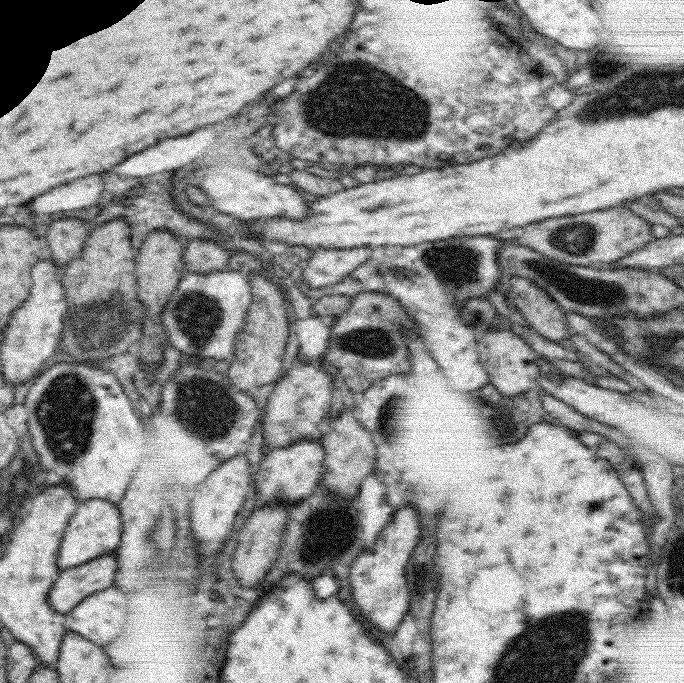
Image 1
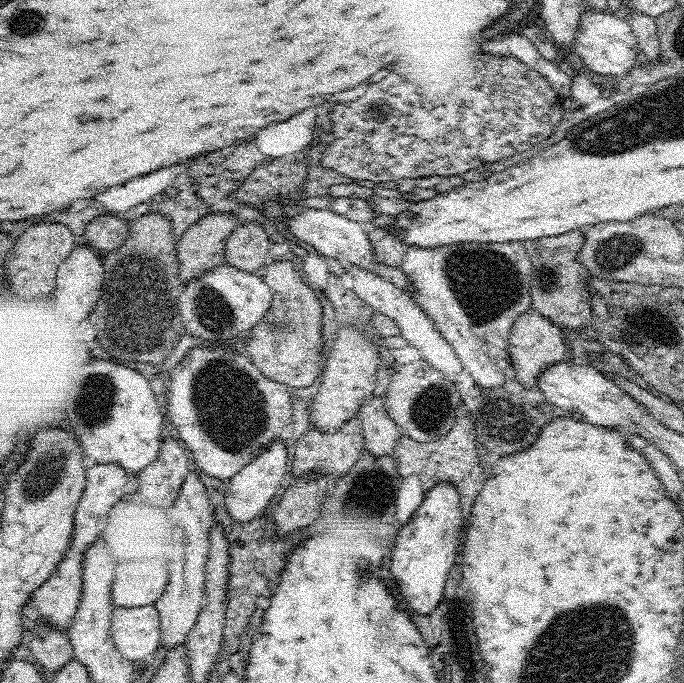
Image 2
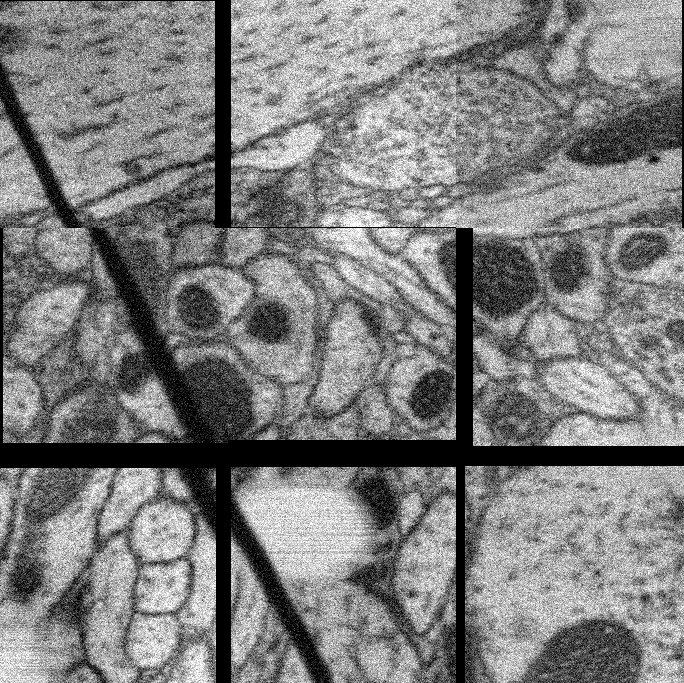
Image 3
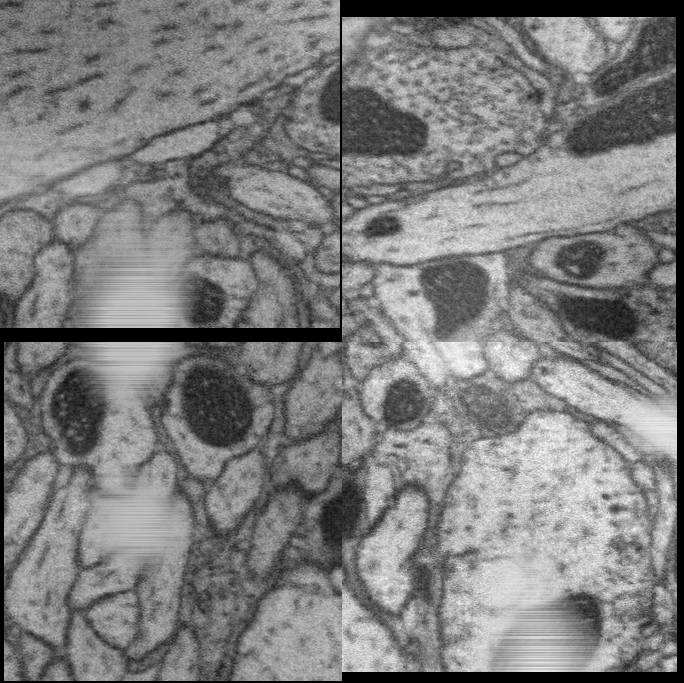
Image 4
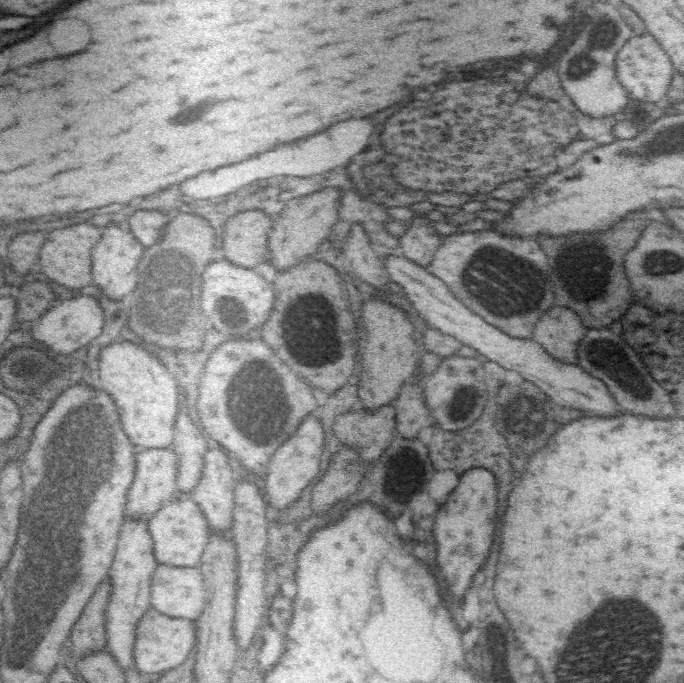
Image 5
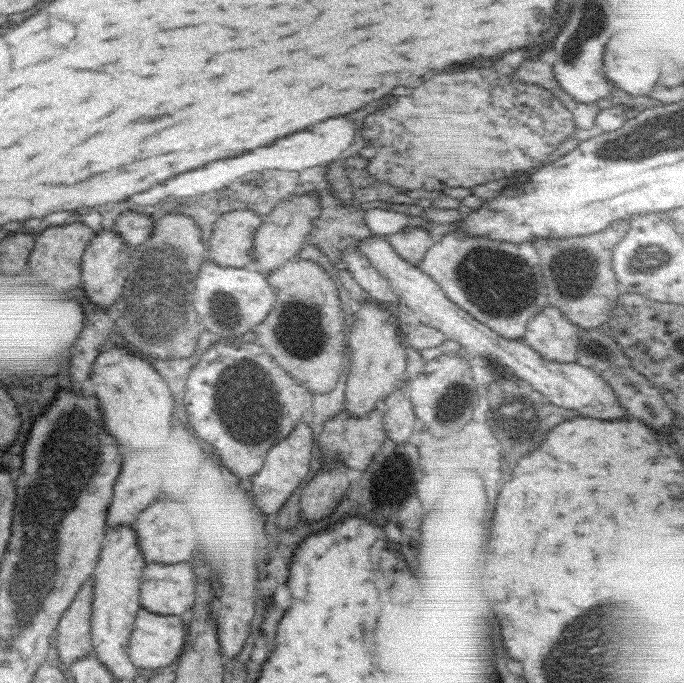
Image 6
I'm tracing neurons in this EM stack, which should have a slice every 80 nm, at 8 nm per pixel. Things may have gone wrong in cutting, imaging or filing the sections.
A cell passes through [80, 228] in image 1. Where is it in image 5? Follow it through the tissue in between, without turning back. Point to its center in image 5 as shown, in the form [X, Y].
[146, 226]

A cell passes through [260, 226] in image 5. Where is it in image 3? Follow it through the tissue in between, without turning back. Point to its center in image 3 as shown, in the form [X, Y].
[196, 243]

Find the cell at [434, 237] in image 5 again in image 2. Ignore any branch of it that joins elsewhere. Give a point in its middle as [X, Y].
[388, 251]

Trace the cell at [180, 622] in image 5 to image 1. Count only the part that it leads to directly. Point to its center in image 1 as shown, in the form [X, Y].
[98, 618]

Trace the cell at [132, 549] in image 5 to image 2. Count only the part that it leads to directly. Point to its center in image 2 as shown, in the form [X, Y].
[91, 643]

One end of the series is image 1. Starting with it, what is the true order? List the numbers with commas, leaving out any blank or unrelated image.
1, 4, 2, 3, 6, 5

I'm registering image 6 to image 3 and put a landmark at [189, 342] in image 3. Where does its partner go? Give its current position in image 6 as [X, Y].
[213, 342]

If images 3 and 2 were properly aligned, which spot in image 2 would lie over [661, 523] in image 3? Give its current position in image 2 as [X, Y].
[663, 507]

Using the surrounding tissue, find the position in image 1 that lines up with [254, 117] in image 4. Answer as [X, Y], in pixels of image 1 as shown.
[256, 131]

